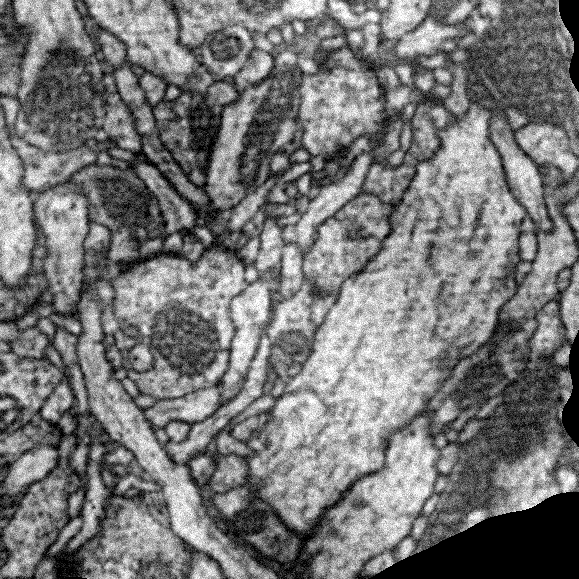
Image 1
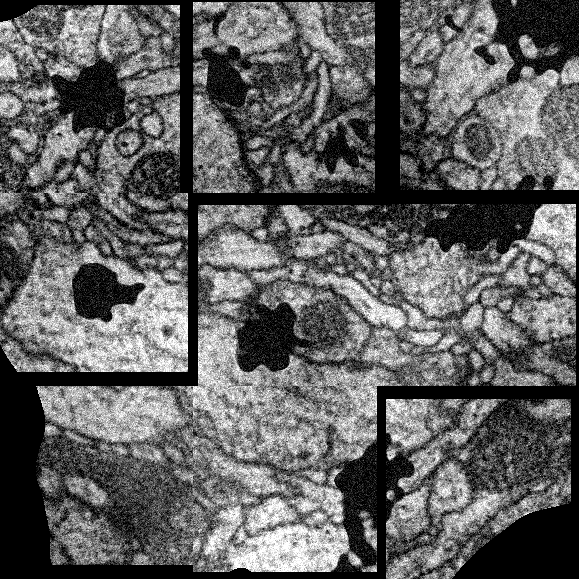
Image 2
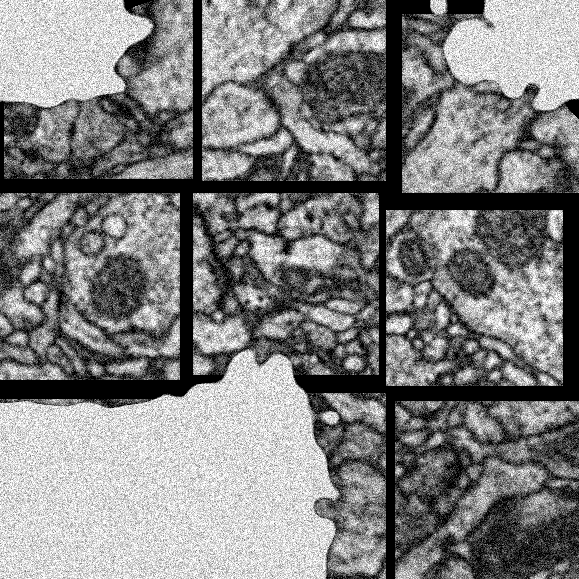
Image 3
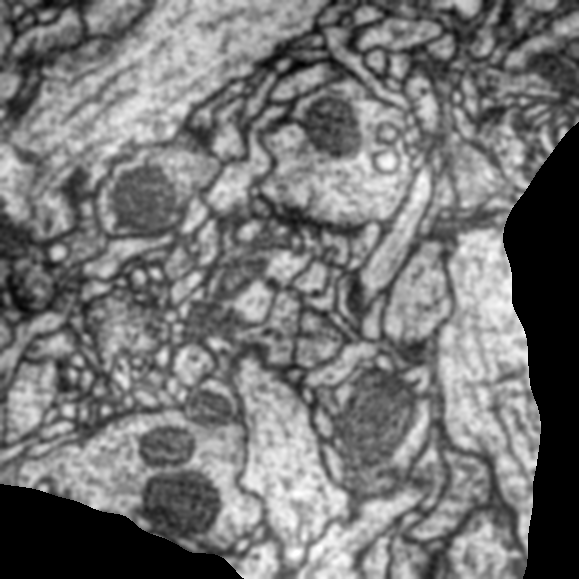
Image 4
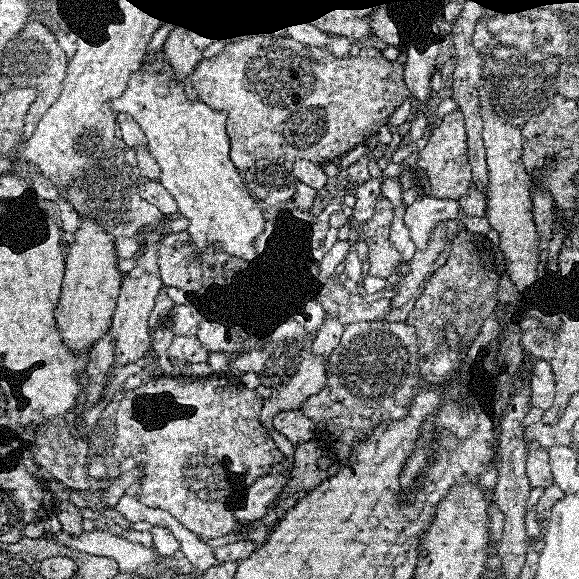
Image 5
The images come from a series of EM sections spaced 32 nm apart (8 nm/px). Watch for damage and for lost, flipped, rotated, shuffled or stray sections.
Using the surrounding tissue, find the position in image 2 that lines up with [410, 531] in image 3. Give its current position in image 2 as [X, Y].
[413, 432]

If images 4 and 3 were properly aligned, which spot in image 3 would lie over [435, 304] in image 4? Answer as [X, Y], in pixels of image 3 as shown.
[229, 99]

